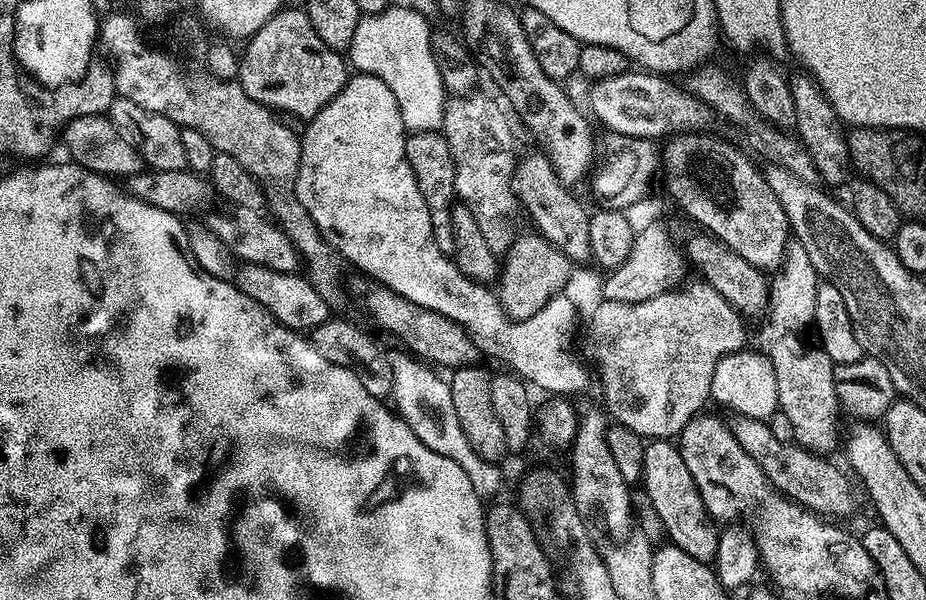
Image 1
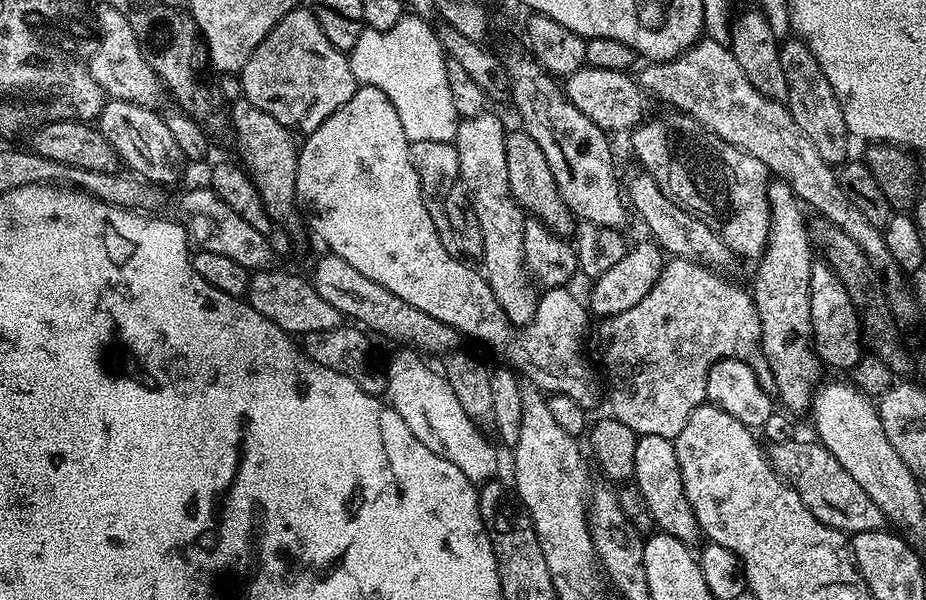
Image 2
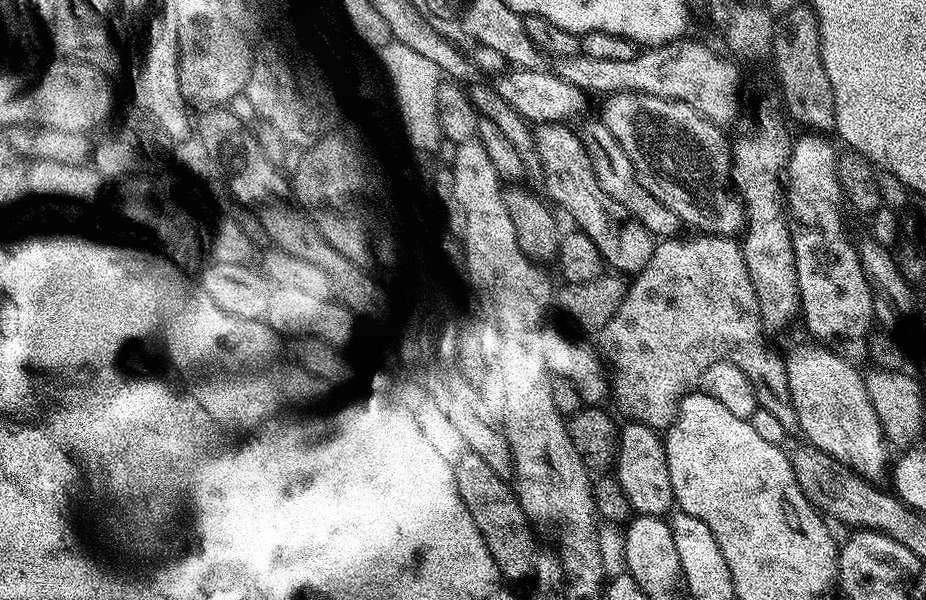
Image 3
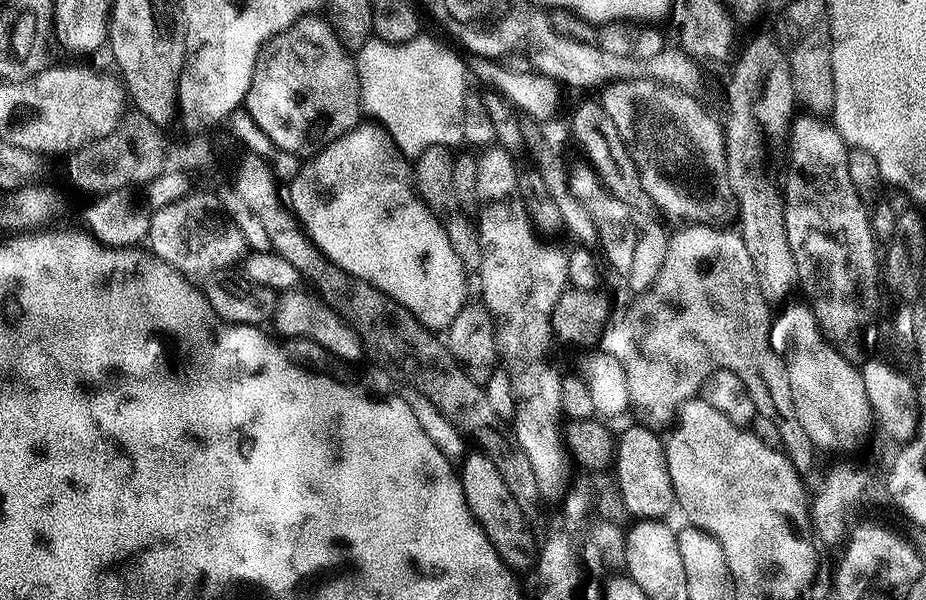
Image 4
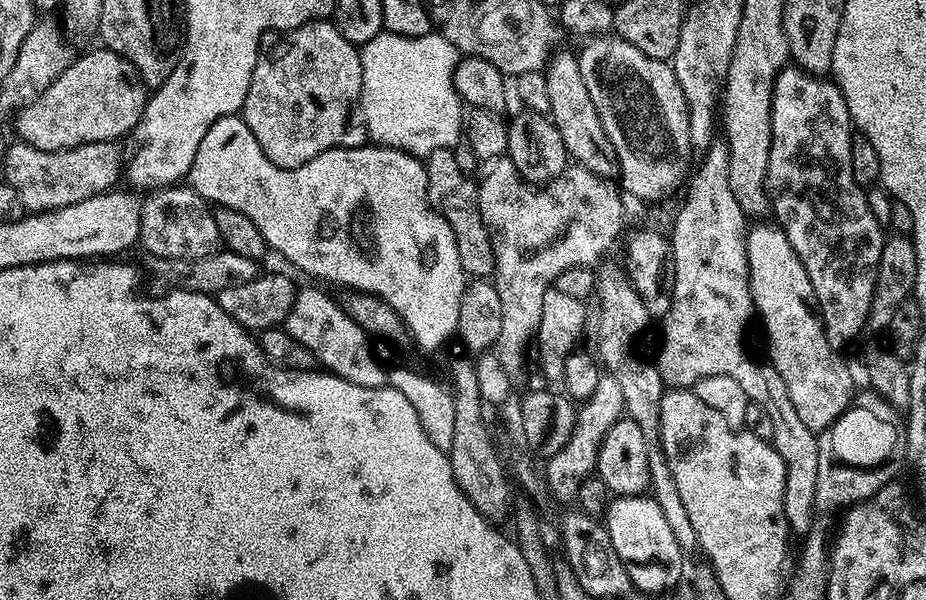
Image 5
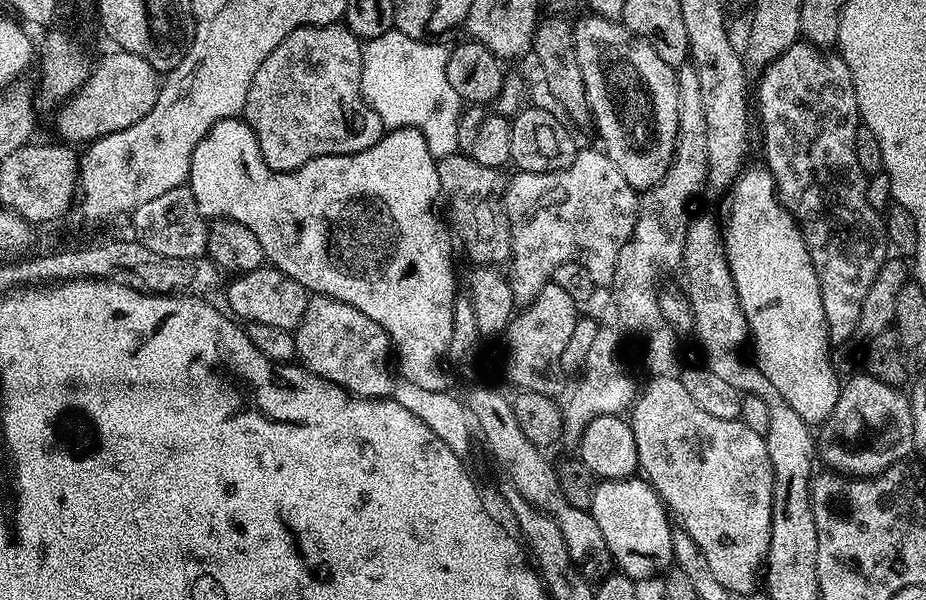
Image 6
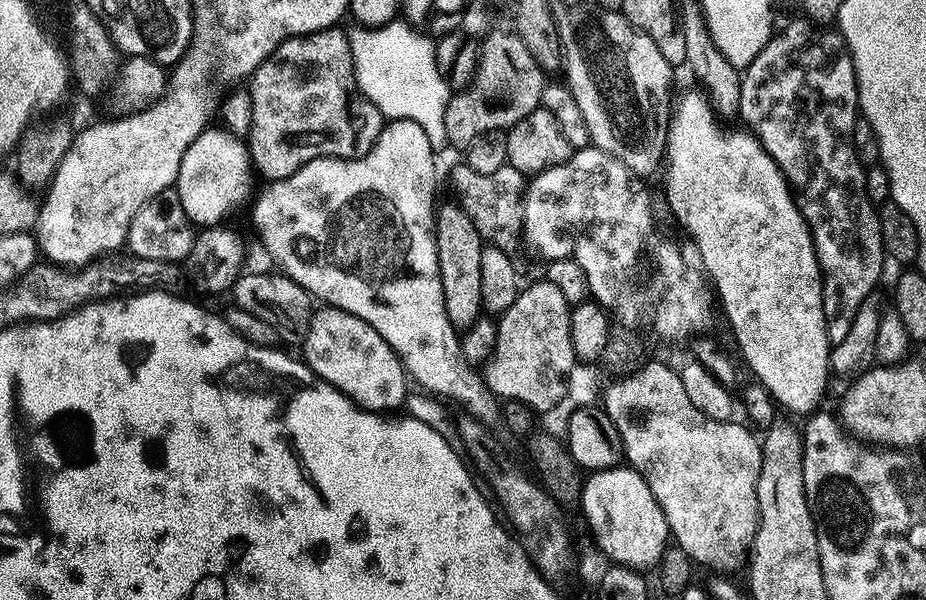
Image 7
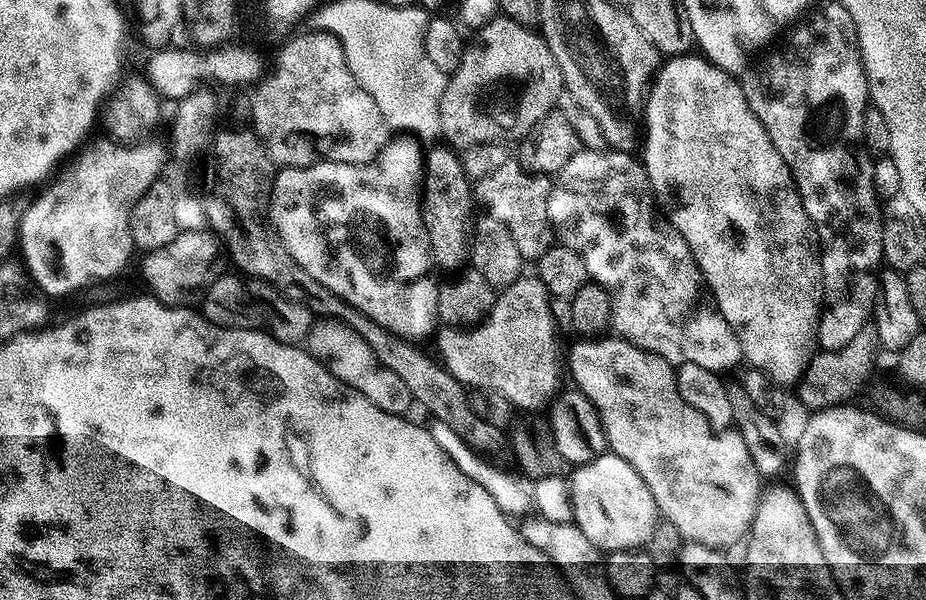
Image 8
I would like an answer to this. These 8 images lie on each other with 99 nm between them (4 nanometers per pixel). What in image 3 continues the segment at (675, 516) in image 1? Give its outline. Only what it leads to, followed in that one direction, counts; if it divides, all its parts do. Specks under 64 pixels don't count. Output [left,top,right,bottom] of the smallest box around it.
[619,422,676,518]

